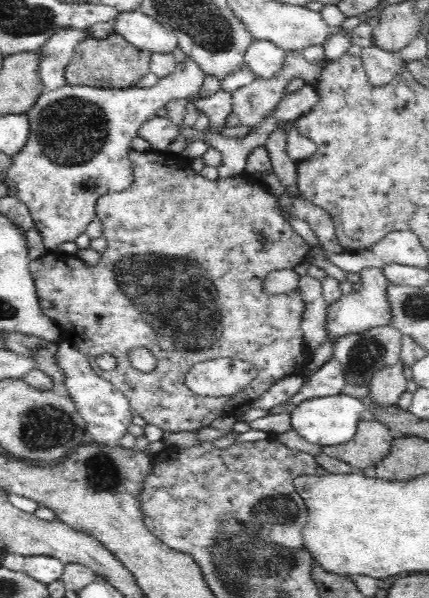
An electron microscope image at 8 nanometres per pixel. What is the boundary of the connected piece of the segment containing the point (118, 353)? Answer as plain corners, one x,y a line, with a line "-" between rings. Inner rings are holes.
131,150
129,153
130,164
133,168
133,183
131,186
120,193
104,194
98,197
96,202
96,216
100,218
103,226
103,237
108,243
108,248
99,254
97,264
88,266
82,259
75,254
67,255
59,252
47,252
37,260
29,262
29,270
33,275
37,295
39,295
39,304
49,302
51,306
43,308
43,313
51,317
57,325
61,327
62,339
71,341
73,346
81,351
90,362
90,367
96,374
107,380
119,392
125,395
129,401
129,410
133,416
141,416
145,422
155,425
162,433
166,430
179,432
197,432
201,428
211,426
215,418
234,416
234,409
239,401
257,400
261,398
275,382
280,378
289,375
299,375
307,366
308,356
307,346
304,343
303,331
300,322
303,314
303,299
297,290
288,292
288,294
275,294
267,296
263,294
262,284
265,277
274,270
283,270
284,268
293,268
297,264
305,261
306,252
311,247
297,235
289,223
281,216
277,208
275,195
268,191
262,184
247,182
247,179
241,174
229,176
229,178
218,178
215,181
209,181
203,178
199,173
191,171
191,164
181,155
174,155
168,152
137,151
-
145,345
151,347
153,354
157,355
157,368
150,372
143,372
133,367
128,359
128,350
133,347
-
101,354
112,354
117,360
117,366
111,370
101,370
97,365
97,356
-
216,358
234,358
249,361
257,367
257,376
247,386
247,389
241,392
240,397
234,398
215,398
198,396
185,385
185,377
189,369
198,362

